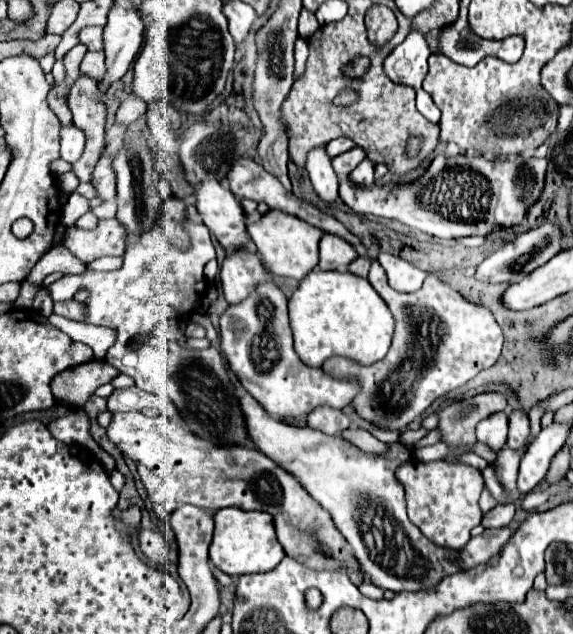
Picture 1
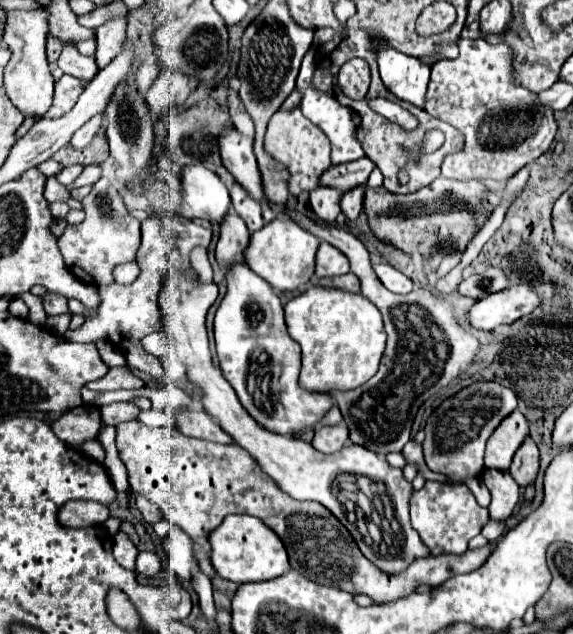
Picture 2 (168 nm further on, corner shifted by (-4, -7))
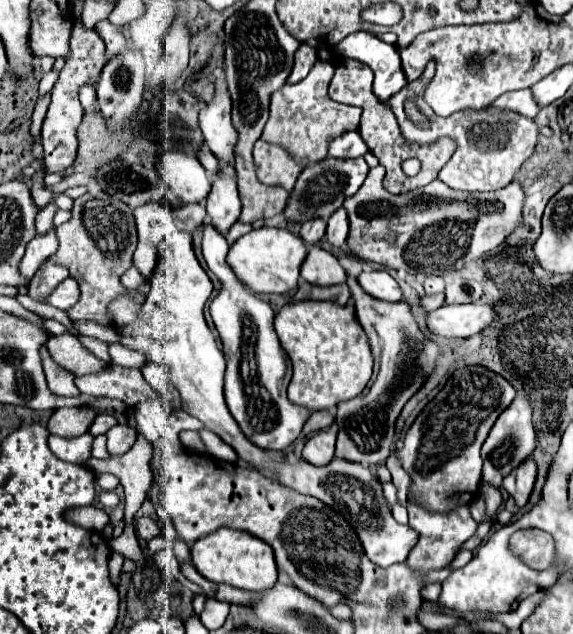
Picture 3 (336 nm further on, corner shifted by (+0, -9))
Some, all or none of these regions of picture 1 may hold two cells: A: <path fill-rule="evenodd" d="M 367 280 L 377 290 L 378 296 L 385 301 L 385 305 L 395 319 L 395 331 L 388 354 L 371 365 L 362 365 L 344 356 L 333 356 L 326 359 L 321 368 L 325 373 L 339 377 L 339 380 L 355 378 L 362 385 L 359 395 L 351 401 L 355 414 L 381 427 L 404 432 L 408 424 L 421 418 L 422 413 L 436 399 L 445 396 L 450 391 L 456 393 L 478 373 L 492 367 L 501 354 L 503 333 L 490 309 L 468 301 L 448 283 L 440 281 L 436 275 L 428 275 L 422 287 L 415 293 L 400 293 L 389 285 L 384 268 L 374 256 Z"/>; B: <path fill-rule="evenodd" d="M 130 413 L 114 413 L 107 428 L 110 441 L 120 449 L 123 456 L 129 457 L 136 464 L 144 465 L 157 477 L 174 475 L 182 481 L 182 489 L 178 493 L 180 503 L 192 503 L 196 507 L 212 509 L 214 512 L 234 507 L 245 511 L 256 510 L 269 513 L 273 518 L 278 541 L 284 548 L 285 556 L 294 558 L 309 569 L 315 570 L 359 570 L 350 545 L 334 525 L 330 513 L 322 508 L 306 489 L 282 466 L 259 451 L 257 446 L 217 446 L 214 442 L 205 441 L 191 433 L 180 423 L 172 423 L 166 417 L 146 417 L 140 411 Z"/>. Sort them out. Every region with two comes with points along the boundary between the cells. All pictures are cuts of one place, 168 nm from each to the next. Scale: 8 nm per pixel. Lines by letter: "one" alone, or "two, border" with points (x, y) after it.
A: one
B: one

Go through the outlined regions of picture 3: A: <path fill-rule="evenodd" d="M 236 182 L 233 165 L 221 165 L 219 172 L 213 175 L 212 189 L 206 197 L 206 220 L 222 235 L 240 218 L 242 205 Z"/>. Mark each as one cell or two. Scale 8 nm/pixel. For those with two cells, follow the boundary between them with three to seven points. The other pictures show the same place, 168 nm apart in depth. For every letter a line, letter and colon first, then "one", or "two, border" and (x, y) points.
A: one

